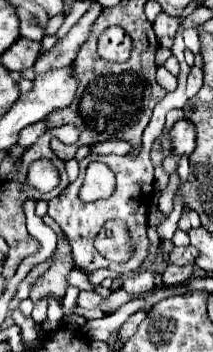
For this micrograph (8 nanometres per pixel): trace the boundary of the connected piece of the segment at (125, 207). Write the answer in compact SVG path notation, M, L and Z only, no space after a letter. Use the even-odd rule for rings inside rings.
M182 20L179 23L179 31L174 36L174 43L171 47L172 54L178 59L181 68L181 75L179 75L179 87L173 91L173 93L167 93L163 101L157 103L155 111L153 111L153 117L149 121L149 125L145 127L143 131L143 145L141 145L141 151L139 155L125 155L125 157L119 157L119 155L89 155L85 157L79 165L81 165L81 173L79 173L79 179L69 183L61 195L57 199L51 199L49 201L49 217L55 219L55 223L63 229L65 237L69 239L71 247L73 247L73 261L75 265L83 271L83 273L93 273L95 269L101 269L101 267L107 267L107 269L113 269L117 273L129 273L129 271L137 271L143 261L147 259L149 255L149 247L151 247L151 241L147 237L147 213L149 213L149 205L151 205L151 199L153 199L153 165L151 165L150 151L152 148L153 141L157 139L163 133L165 127L167 111L171 109L183 109L187 97L185 97L185 88L187 81L187 73L189 73L189 65L185 63L184 51L186 49L183 40ZM93 161L101 161L105 163L115 175L117 175L117 189L115 193L109 197L109 199L101 199L101 201L93 201L93 203L85 203L79 199L79 189L81 189L81 183L83 183L83 175L85 175L85 169L87 165ZM109 219L123 219L127 225L129 225L129 231L131 231L131 237L137 239L137 249L135 249L135 257L131 257L131 261L127 263L111 263L107 261L105 257L97 255L97 249L93 245L95 241L95 235L103 229L105 221Z

